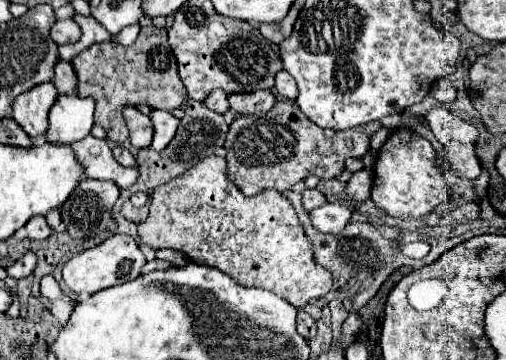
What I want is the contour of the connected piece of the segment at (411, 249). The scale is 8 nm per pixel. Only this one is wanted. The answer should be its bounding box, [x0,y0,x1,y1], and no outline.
[397,241,431,259]

